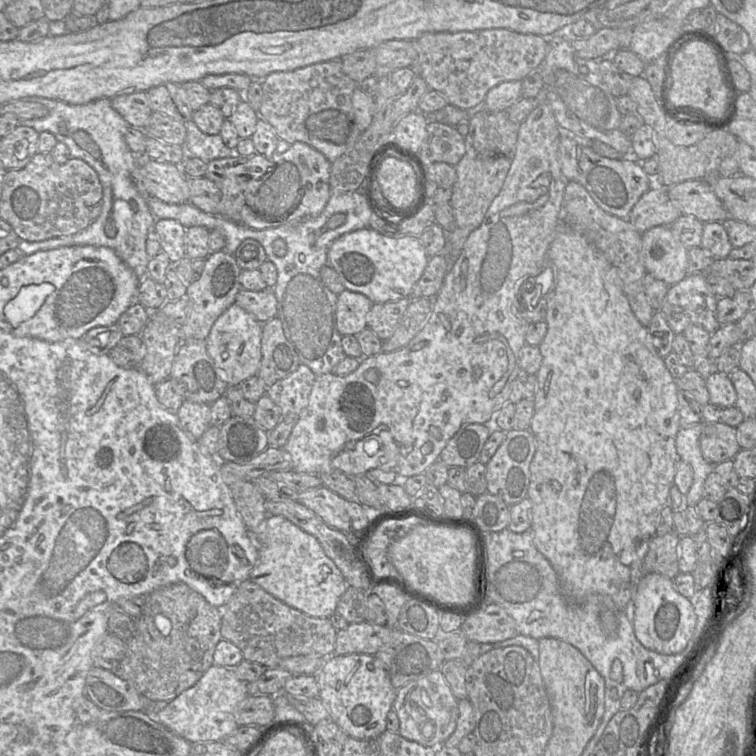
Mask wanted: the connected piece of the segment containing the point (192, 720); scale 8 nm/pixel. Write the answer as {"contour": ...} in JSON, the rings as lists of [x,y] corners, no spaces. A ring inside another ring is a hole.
{"contour":[[[213,665],[195,685],[149,712],[155,721],[191,744],[217,742],[238,729],[236,709],[248,695],[247,682],[239,679],[232,668]]]}

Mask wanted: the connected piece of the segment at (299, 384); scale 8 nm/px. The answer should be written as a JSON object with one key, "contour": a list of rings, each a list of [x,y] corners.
{"contour":[[[305,365],[267,388],[266,394],[282,411],[282,415],[296,414],[308,404],[316,375]]]}

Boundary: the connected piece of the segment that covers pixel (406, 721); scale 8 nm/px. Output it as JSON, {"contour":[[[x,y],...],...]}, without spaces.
{"contour":[[[439,669],[397,689],[393,709],[400,721],[398,733],[430,751],[443,745],[445,740],[451,736],[459,717],[458,700]]]}

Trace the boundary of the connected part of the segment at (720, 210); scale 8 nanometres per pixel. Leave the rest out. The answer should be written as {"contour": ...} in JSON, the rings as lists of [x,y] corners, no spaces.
{"contour":[[[703,180],[684,181],[666,190],[669,199],[682,215],[692,215],[703,223],[723,223],[731,218],[710,185]]]}

